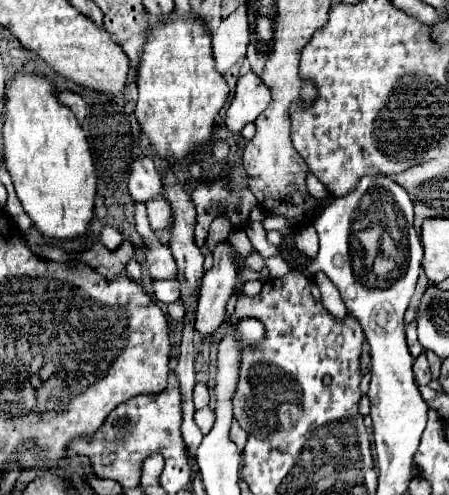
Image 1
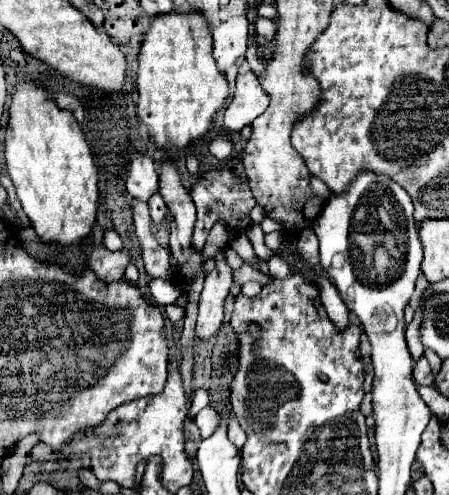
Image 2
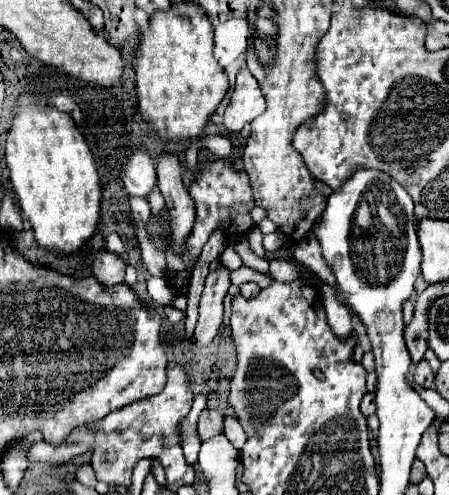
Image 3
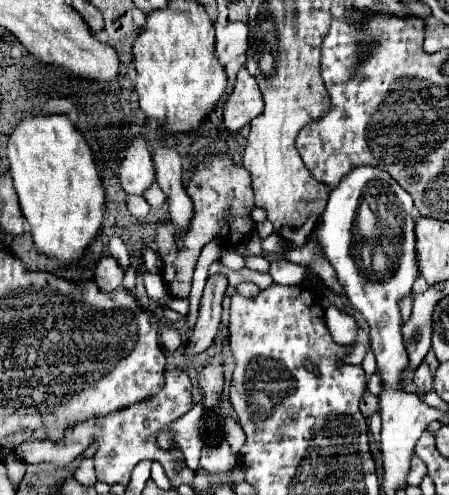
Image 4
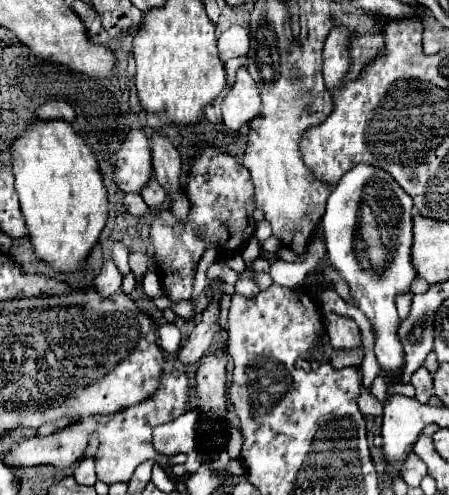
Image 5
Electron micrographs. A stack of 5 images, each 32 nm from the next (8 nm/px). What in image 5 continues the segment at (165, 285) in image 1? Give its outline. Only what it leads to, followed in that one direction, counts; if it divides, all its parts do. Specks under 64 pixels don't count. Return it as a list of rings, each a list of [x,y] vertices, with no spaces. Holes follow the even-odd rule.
[[[146,272],[144,278],[142,278],[142,284],[144,284],[144,292],[150,296],[150,298],[162,298],[164,296],[164,288],[162,288],[162,282],[160,282],[160,276],[156,272]]]

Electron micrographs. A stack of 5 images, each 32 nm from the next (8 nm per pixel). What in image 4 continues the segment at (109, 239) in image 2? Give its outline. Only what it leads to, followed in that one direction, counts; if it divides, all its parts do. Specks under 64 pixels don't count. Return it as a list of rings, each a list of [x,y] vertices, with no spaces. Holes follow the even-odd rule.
[[[112,236],[112,238],[110,238],[108,250],[110,250],[110,254],[122,264],[124,270],[130,266],[130,254],[128,254],[128,248],[124,246],[122,240],[118,240],[118,236]]]

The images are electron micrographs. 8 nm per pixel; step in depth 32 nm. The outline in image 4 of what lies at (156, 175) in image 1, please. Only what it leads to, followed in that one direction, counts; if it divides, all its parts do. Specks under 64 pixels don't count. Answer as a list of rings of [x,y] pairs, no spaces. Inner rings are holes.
[[[134,138],[134,144],[130,144],[120,166],[120,186],[128,194],[142,196],[154,180],[154,160],[146,148],[146,142],[142,138]]]

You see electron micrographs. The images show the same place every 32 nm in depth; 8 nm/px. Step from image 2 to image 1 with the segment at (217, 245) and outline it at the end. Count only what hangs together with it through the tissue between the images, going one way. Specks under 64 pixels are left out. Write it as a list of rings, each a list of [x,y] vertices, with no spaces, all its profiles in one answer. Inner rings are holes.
[[[218,214],[218,216],[214,218],[214,222],[212,222],[212,226],[210,226],[210,232],[208,232],[208,246],[210,246],[210,250],[212,250],[220,240],[226,240],[228,234],[230,234],[230,230],[232,230],[232,224],[230,224],[228,216],[226,216],[226,214]]]

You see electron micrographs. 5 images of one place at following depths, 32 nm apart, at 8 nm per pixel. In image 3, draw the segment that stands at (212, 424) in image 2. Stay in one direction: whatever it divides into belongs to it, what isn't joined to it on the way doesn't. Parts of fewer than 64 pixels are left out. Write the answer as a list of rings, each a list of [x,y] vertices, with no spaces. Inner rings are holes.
[[[204,408],[198,418],[198,434],[216,434],[220,432],[220,428],[222,428],[222,414],[212,408]]]

